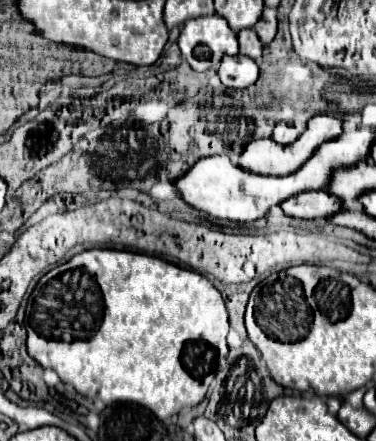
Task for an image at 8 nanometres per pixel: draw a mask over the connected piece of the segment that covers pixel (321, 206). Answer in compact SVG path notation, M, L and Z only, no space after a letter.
M306 191L292 195L292 199L286 199L280 203L282 211L290 217L298 219L316 219L316 217L328 217L338 213L344 205L340 199L334 199L332 195L326 195L326 191Z

